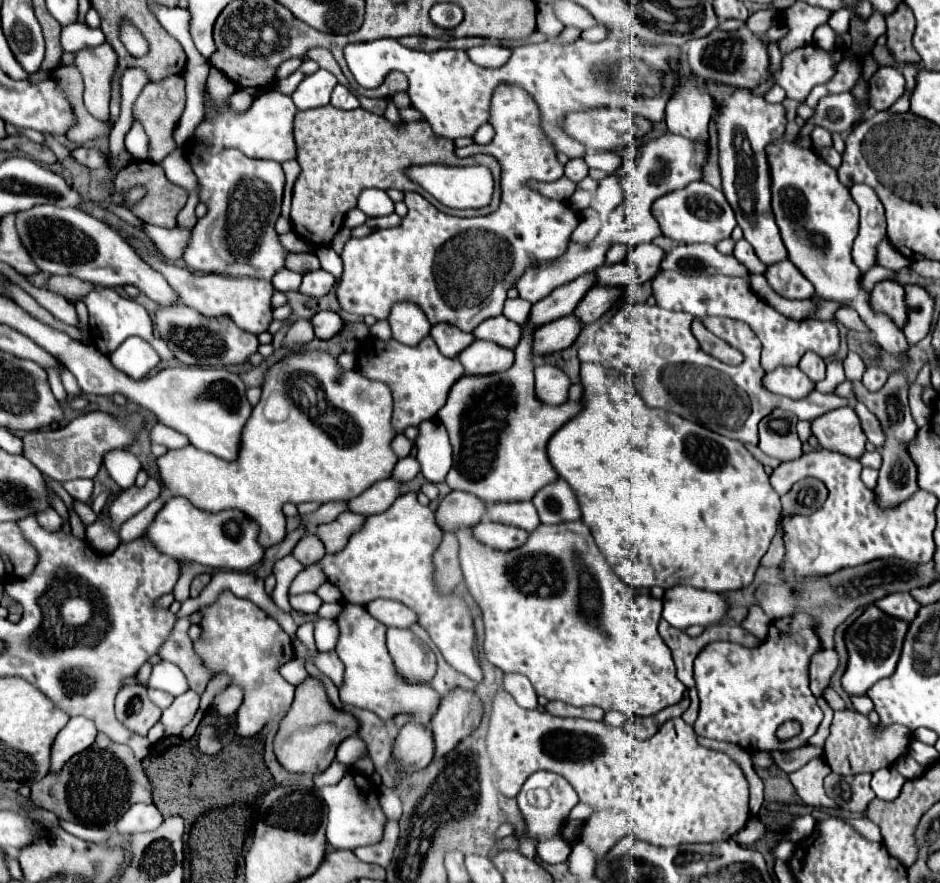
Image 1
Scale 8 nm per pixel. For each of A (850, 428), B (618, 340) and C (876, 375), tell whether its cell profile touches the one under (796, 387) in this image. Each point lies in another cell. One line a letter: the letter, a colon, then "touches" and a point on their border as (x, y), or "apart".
A: apart
B: touches (781, 394)
C: apart

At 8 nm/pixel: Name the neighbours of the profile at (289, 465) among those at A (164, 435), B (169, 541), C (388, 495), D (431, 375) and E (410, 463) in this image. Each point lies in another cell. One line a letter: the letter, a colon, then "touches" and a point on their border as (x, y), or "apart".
A: touches (178, 448)
B: touches (224, 510)
C: touches (367, 488)
D: touches (391, 395)
E: touches (393, 468)

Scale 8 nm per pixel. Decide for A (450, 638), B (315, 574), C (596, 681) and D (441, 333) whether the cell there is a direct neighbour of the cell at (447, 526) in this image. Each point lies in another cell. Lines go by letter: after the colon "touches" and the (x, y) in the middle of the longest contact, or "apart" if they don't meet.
A: touches (436, 523)
B: apart
C: touches (461, 528)
D: apart

